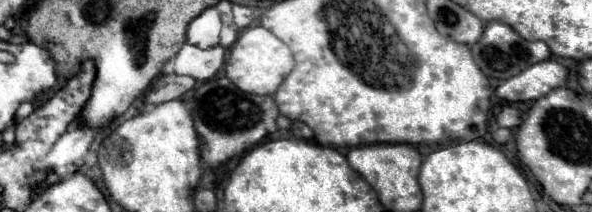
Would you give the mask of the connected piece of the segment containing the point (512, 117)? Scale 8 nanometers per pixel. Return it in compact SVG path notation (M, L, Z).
M505 107L505 109L497 115L497 123L499 123L499 127L509 127L509 129L513 129L513 127L519 127L521 115L519 115L519 111L513 109L513 107Z

